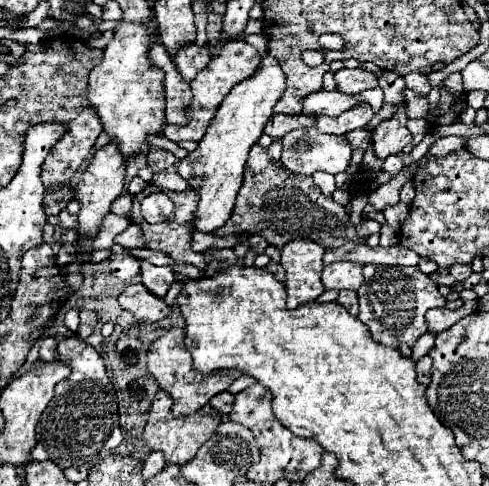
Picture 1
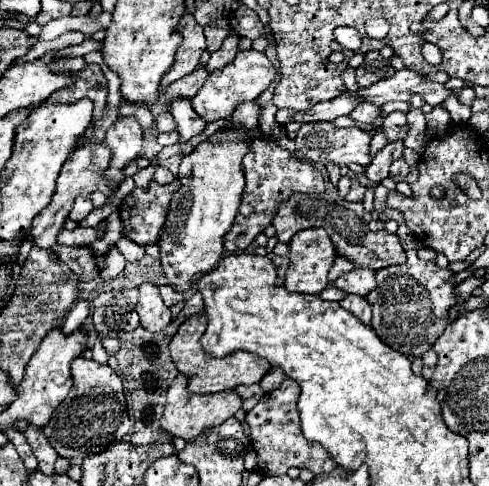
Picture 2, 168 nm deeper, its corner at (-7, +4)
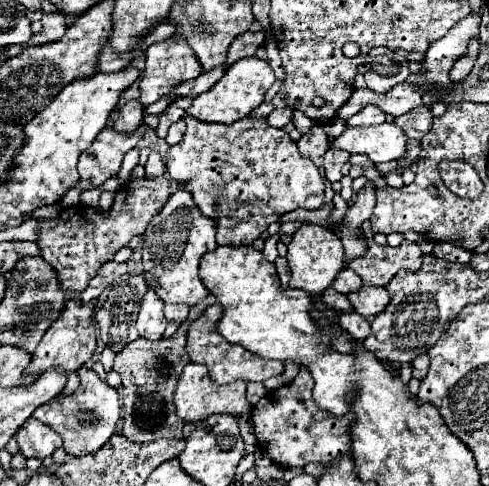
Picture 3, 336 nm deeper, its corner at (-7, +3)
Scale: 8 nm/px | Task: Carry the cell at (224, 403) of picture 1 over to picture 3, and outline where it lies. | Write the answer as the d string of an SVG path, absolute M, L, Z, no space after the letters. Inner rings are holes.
M247 383L247 401L249 405L257 405L259 399L267 393L263 383Z

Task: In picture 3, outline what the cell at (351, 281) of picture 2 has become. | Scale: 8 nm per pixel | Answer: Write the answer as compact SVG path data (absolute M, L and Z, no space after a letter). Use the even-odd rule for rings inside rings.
M363 285L361 289L347 293L347 297L349 297L353 309L357 313L365 315L367 319L381 313L389 303L389 293L383 287L367 287L367 285Z

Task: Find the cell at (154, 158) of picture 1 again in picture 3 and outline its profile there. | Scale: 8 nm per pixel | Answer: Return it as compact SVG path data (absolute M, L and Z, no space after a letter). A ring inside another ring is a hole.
M177 121L177 123L173 123L169 127L167 136L165 138L165 141L167 142L167 145L175 145L181 141L183 138L183 133L185 133L185 123L183 121Z

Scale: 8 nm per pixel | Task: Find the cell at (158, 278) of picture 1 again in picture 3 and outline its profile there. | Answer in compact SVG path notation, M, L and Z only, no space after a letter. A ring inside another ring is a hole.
M167 305L165 307L165 317L169 321L175 321L175 323L183 323L187 319L187 313L189 313L189 307L187 305Z

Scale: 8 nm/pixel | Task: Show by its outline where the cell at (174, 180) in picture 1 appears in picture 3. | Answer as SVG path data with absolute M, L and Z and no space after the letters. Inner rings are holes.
M151 151L147 163L145 163L145 177L161 177L165 173L165 165L159 153Z

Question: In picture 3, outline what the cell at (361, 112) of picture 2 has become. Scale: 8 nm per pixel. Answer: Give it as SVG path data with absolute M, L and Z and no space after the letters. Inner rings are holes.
M367 105L357 115L353 115L347 121L347 125L349 127L367 127L367 125L381 125L383 121L385 121L385 113L375 105Z

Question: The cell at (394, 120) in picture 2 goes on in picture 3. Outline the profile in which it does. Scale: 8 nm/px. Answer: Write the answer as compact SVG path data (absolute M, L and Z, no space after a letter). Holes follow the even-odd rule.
M419 105L419 107L395 117L395 125L401 127L405 135L409 135L411 139L419 141L429 133L429 129L433 125L433 115L431 115L429 107Z

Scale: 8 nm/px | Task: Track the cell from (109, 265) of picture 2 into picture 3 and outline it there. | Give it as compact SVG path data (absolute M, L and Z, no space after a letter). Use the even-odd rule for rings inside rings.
M107 261L99 273L89 281L87 289L81 293L81 301L87 303L91 299L95 299L105 287L109 287L115 279L119 279L123 273L127 271L127 265L125 263L115 263L115 261Z

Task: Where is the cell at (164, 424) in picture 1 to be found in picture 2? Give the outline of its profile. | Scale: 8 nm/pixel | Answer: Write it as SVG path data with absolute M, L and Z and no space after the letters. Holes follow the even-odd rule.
M179 374L167 390L167 404L165 404L165 412L161 418L161 426L173 436L193 442L199 434L205 434L205 430L209 430L211 426L219 426L223 420L231 418L241 408L241 396L235 390L223 390L217 394L199 396L199 394L191 394L187 390L187 384L189 384L189 378Z

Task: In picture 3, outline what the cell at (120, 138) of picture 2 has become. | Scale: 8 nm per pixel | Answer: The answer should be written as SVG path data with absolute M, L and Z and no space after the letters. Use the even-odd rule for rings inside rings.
M127 101L121 109L119 109L119 117L113 123L113 129L119 133L127 133L131 135L133 131L139 129L143 121L143 105L139 101Z

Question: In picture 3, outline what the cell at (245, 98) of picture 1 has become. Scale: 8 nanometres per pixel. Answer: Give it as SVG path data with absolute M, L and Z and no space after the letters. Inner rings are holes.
M179 187L161 213L151 219L143 233L143 269L147 285L167 303L187 303L195 305L201 299L209 295L207 287L199 279L199 261L207 251L217 249L217 223L215 219L207 219L199 207L195 207L195 201L191 199L191 193L185 191L185 187Z

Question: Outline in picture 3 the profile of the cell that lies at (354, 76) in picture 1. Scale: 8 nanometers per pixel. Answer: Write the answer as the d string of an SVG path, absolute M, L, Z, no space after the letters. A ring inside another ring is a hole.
M375 47L367 53L367 57L365 57L365 81L367 81L367 87L371 91L387 93L393 85L403 83L407 77L409 77L409 61L405 57L397 55L395 51L391 51L387 47Z

